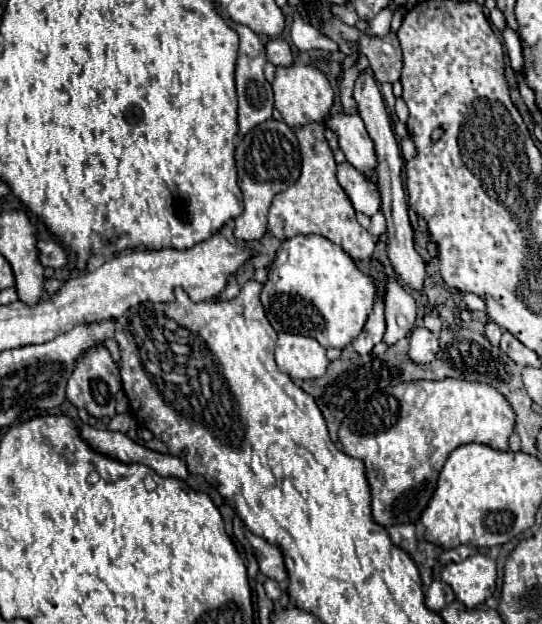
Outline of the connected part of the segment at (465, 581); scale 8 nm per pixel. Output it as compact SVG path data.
M487 555L467 557L465 561L445 565L441 571L441 581L451 585L457 601L467 607L485 603L487 597L495 591L495 561Z

